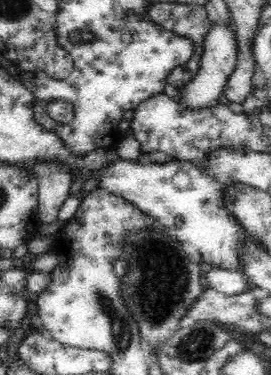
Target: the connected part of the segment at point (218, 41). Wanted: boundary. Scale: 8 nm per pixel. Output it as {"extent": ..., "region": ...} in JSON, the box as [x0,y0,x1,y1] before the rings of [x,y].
{"extent":[178,19,238,108],"region":[[[231,19],[225,22],[214,23],[205,37],[201,49],[201,62],[198,75],[183,88],[178,98],[185,108],[211,108],[218,104],[220,96],[225,95],[227,79],[233,75],[237,67],[238,43],[235,32],[235,23]]]}

